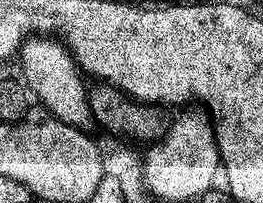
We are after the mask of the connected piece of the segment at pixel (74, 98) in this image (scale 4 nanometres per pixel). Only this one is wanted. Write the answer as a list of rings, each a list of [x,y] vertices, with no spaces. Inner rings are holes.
[[[33,35],[26,38],[17,57],[18,61],[21,61],[20,74],[30,92],[36,100],[38,97],[42,102],[40,104],[47,111],[64,123],[84,128],[85,122],[93,119],[93,111],[89,108],[89,91],[84,83],[86,80],[79,70],[79,64],[72,50],[60,40],[57,41],[47,35]]]

